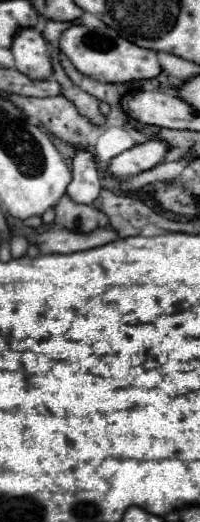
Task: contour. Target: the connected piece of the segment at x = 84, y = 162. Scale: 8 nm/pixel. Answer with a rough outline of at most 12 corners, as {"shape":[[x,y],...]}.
{"shape":[[77,151],[67,195],[91,205],[101,193],[93,155]]}

